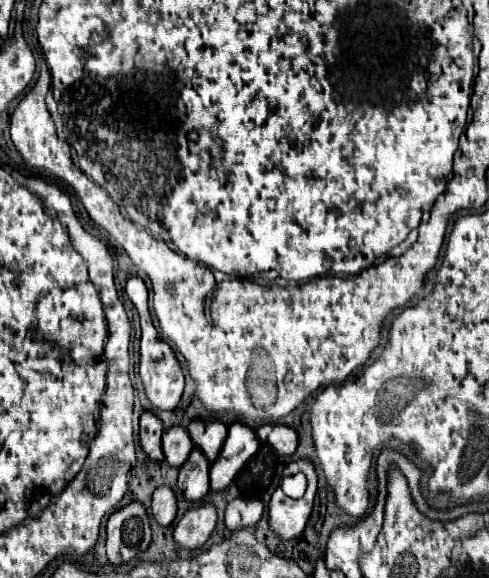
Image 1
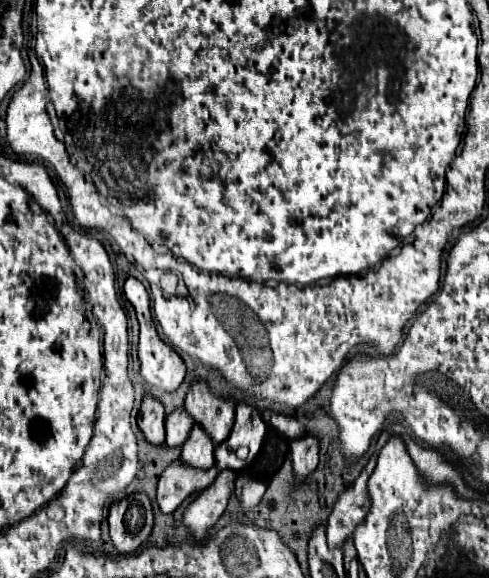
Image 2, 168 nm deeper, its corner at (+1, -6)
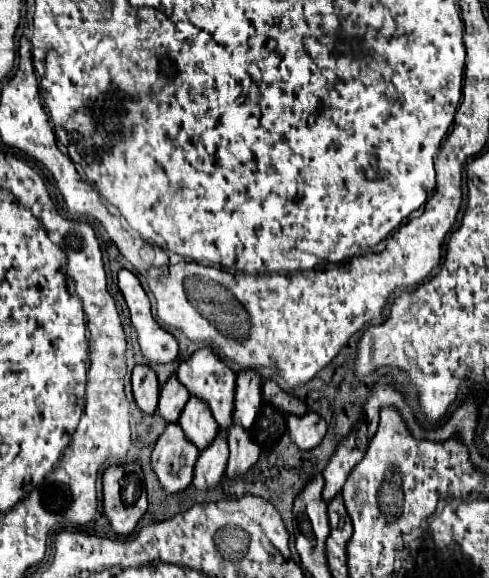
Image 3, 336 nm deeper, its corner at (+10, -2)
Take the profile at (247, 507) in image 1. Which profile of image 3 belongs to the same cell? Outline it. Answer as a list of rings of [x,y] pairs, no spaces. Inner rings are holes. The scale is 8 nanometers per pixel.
[[[231,424],[229,428],[229,464],[227,476],[237,478],[239,472],[249,470],[259,458],[259,444],[243,426]]]

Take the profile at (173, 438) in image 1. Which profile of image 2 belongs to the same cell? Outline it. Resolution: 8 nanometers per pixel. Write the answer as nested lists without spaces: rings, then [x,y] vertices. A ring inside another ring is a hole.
[[[174,410],[166,416],[166,446],[178,448],[186,442],[190,430],[194,428],[194,420],[186,414],[186,410]]]

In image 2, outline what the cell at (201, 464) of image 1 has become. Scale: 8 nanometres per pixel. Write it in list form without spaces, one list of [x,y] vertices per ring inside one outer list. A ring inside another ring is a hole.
[[[194,426],[190,432],[190,438],[182,446],[182,458],[186,466],[196,470],[208,470],[214,466],[214,444],[212,440],[200,430],[200,426]]]

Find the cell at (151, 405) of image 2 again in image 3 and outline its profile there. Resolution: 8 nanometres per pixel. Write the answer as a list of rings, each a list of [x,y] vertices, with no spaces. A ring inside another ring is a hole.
[[[137,364],[133,368],[131,380],[133,380],[133,394],[139,408],[145,414],[153,414],[157,410],[157,400],[159,400],[157,374],[147,364]]]

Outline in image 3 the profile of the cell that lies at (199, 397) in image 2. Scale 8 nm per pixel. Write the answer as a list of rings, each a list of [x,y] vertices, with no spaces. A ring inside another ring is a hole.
[[[199,348],[187,360],[181,362],[177,370],[177,378],[187,386],[193,396],[199,396],[209,404],[213,418],[221,428],[229,428],[233,424],[233,402],[235,402],[235,372],[209,348]]]

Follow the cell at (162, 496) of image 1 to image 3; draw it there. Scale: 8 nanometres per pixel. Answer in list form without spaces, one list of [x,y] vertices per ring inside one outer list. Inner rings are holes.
[[[171,422],[153,448],[151,466],[161,486],[173,494],[185,490],[191,484],[197,456],[199,450],[193,448],[193,444],[185,438],[181,426]]]

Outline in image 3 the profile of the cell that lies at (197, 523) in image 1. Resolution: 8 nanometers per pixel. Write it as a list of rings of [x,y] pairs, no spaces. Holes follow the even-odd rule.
[[[219,430],[217,438],[199,452],[197,466],[193,470],[193,486],[209,490],[219,484],[227,466],[227,430]]]

